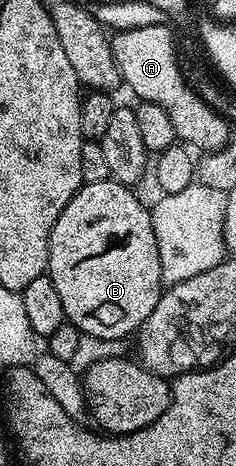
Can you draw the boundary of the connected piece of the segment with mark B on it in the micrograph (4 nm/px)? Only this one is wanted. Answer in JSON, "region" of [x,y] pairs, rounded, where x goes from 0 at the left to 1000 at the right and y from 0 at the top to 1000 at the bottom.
{"region":[[[470,382],[356,395],[297,425],[280,451],[246,459],[203,513],[199,592],[246,622],[275,689],[360,723],[513,730],[572,715],[636,682],[699,616],[686,562],[669,554],[669,511],[653,511],[640,453],[559,414],[547,397]]]}

